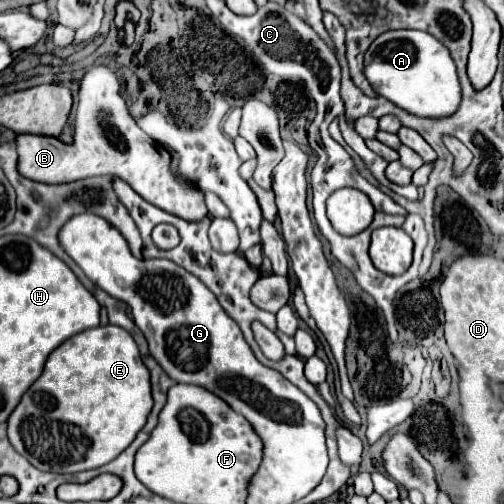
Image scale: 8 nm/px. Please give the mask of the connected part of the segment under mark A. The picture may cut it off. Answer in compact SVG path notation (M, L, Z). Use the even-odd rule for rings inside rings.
M401 29L377 37L365 57L365 75L377 95L415 117L443 119L453 115L461 103L461 87L449 49L425 31Z

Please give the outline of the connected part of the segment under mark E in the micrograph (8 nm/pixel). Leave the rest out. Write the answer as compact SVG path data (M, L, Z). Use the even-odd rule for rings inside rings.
M117 325L93 327L73 335L49 355L43 375L29 387L21 403L11 413L7 433L15 451L27 457L27 461L31 461L37 469L51 473L77 473L101 467L127 449L135 435L143 429L151 407L149 369L143 365L139 347L135 345L131 333Z

